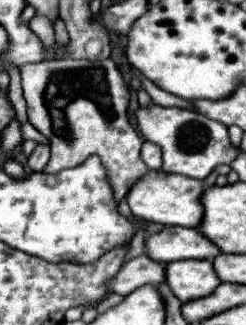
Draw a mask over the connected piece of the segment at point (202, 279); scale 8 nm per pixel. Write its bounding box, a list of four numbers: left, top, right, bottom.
[166,259,222,303]

